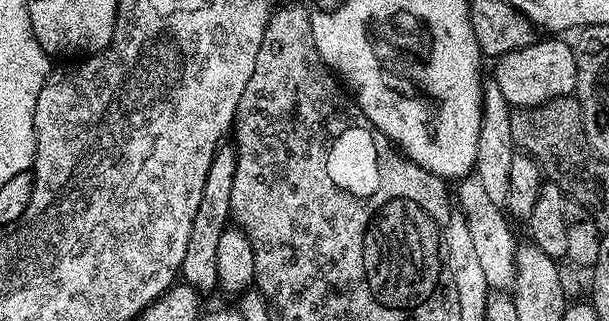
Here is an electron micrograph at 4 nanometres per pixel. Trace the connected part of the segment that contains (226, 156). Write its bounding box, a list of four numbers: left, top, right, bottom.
[180,142,237,294]

